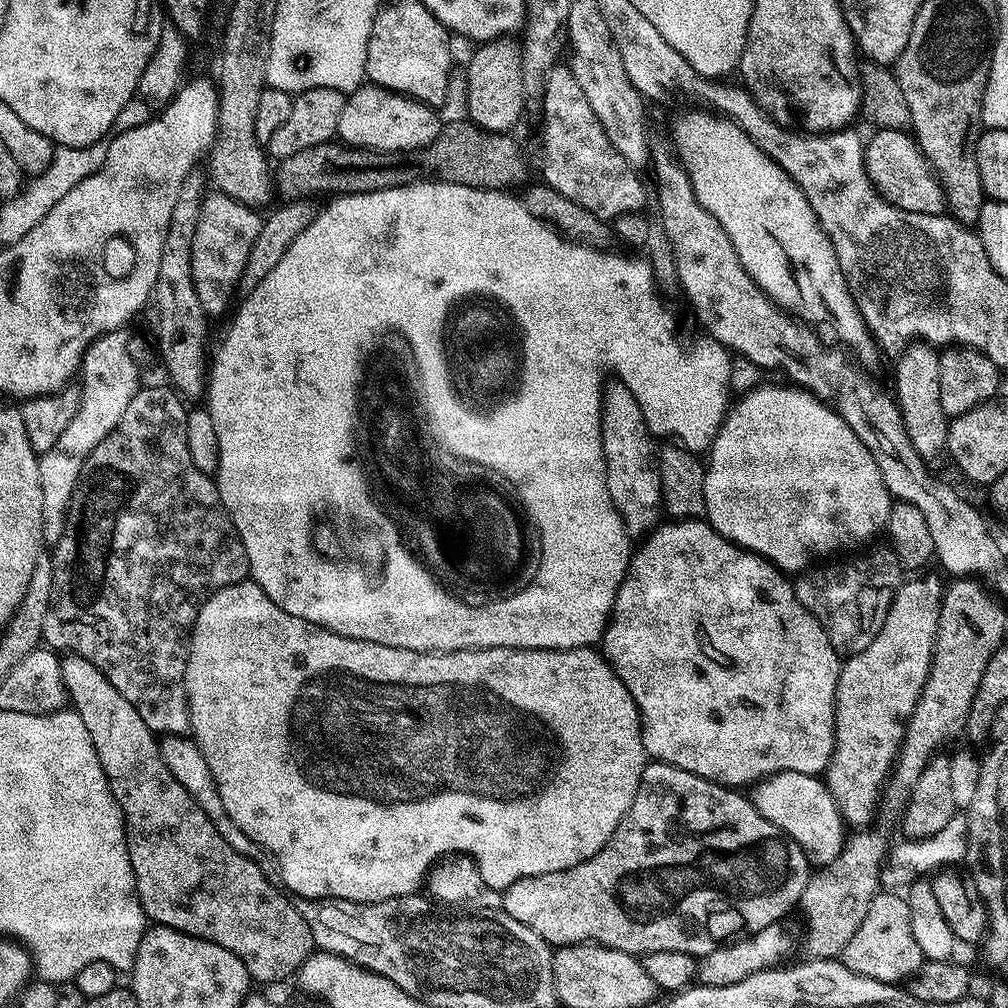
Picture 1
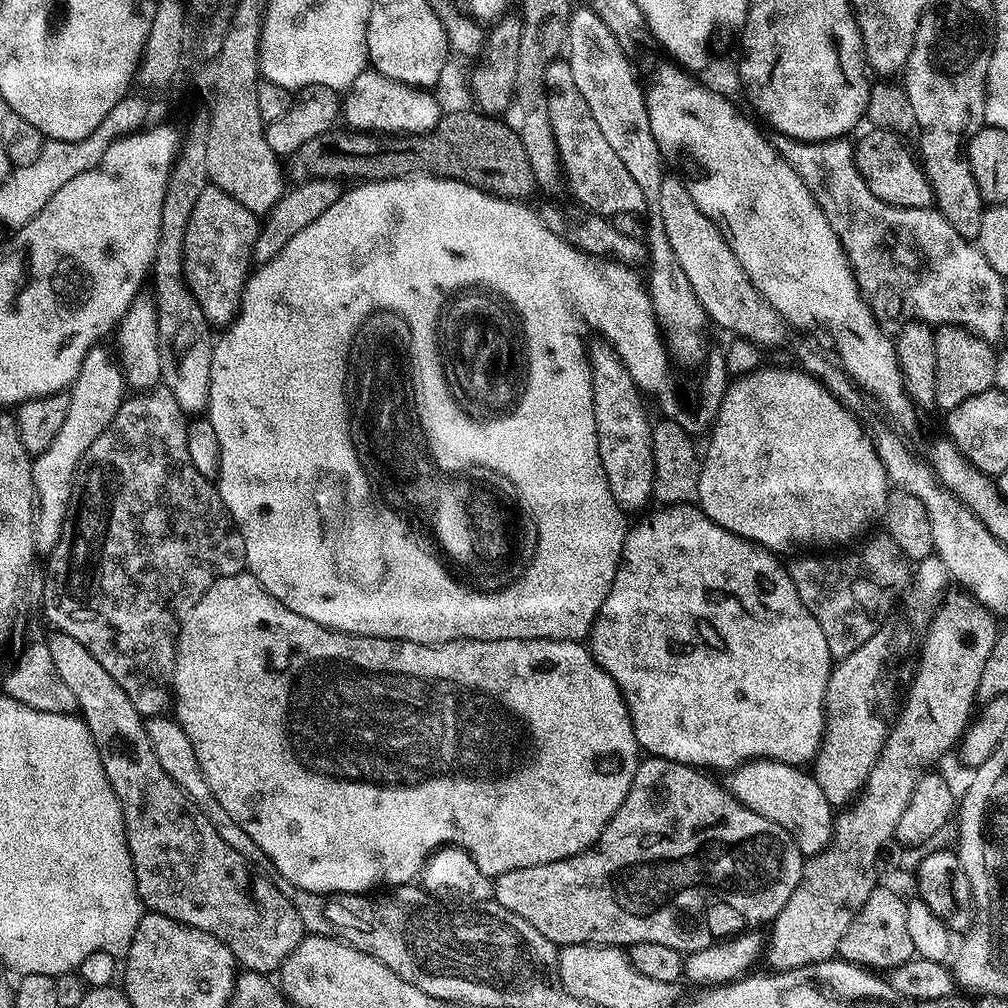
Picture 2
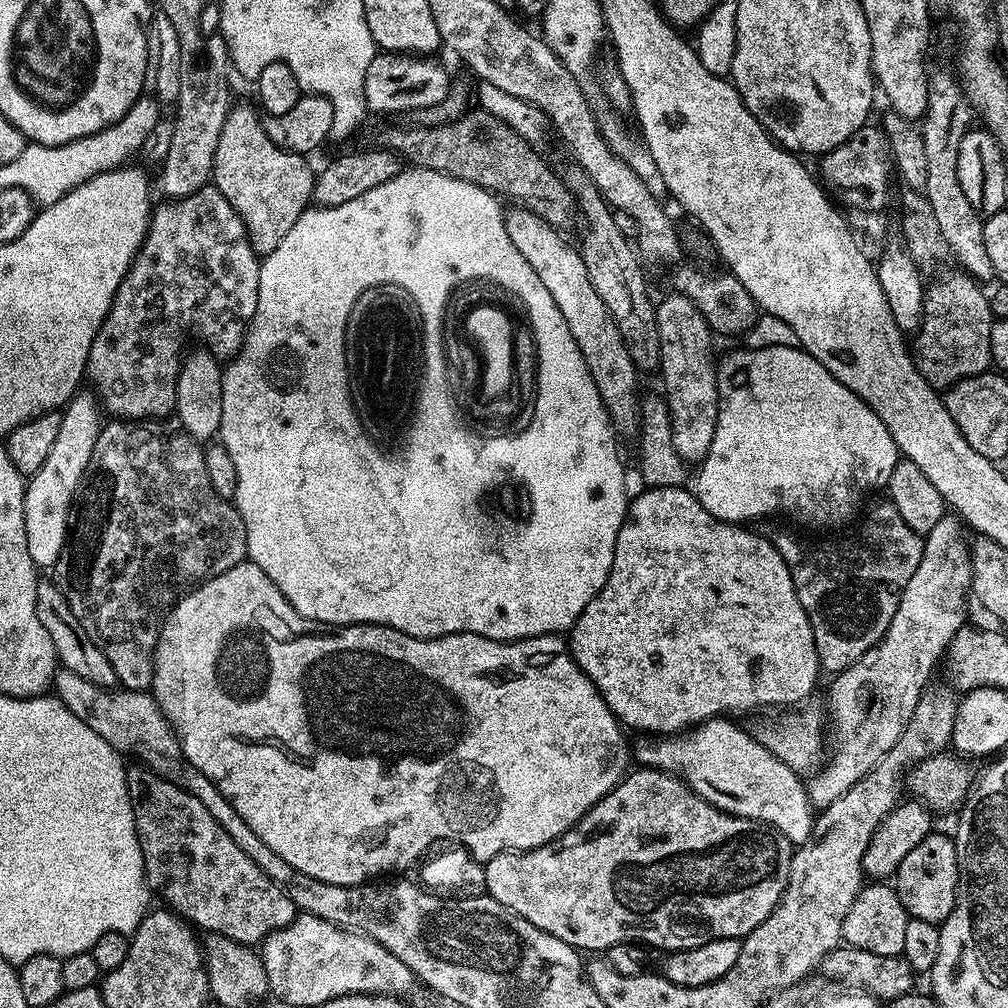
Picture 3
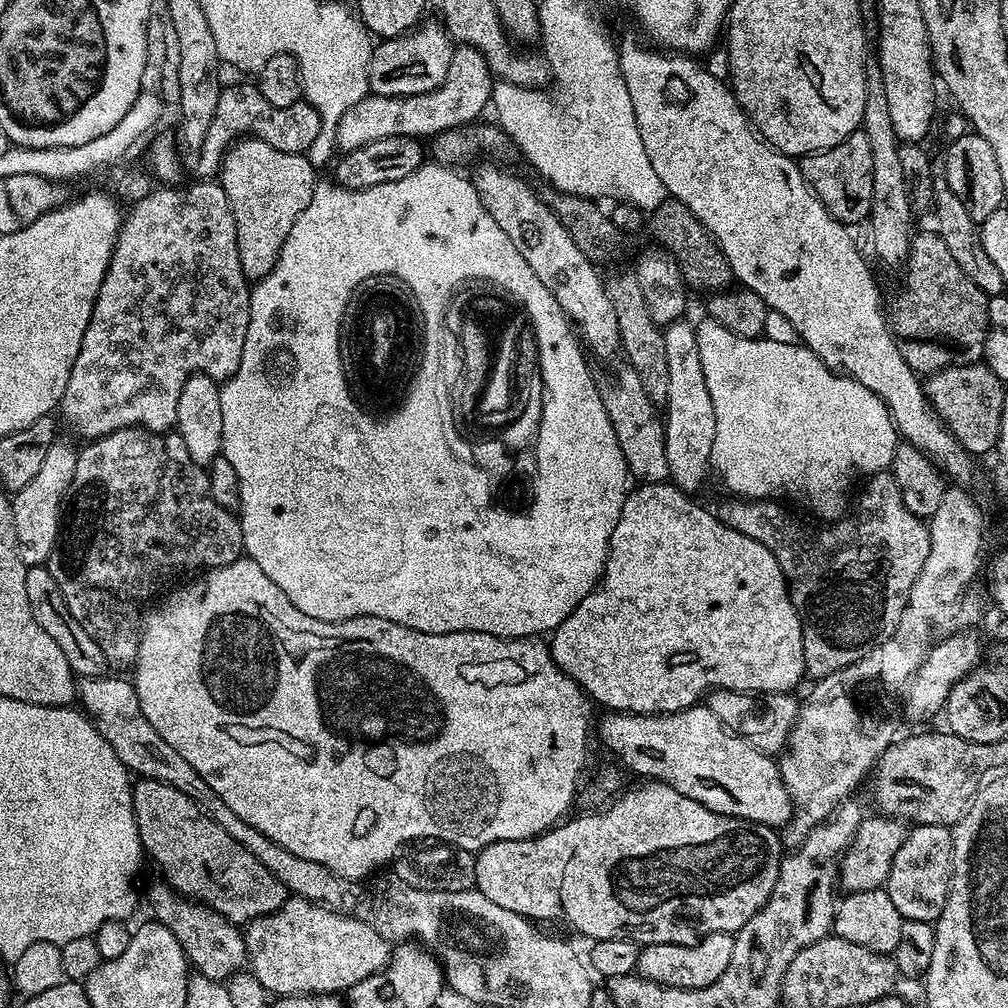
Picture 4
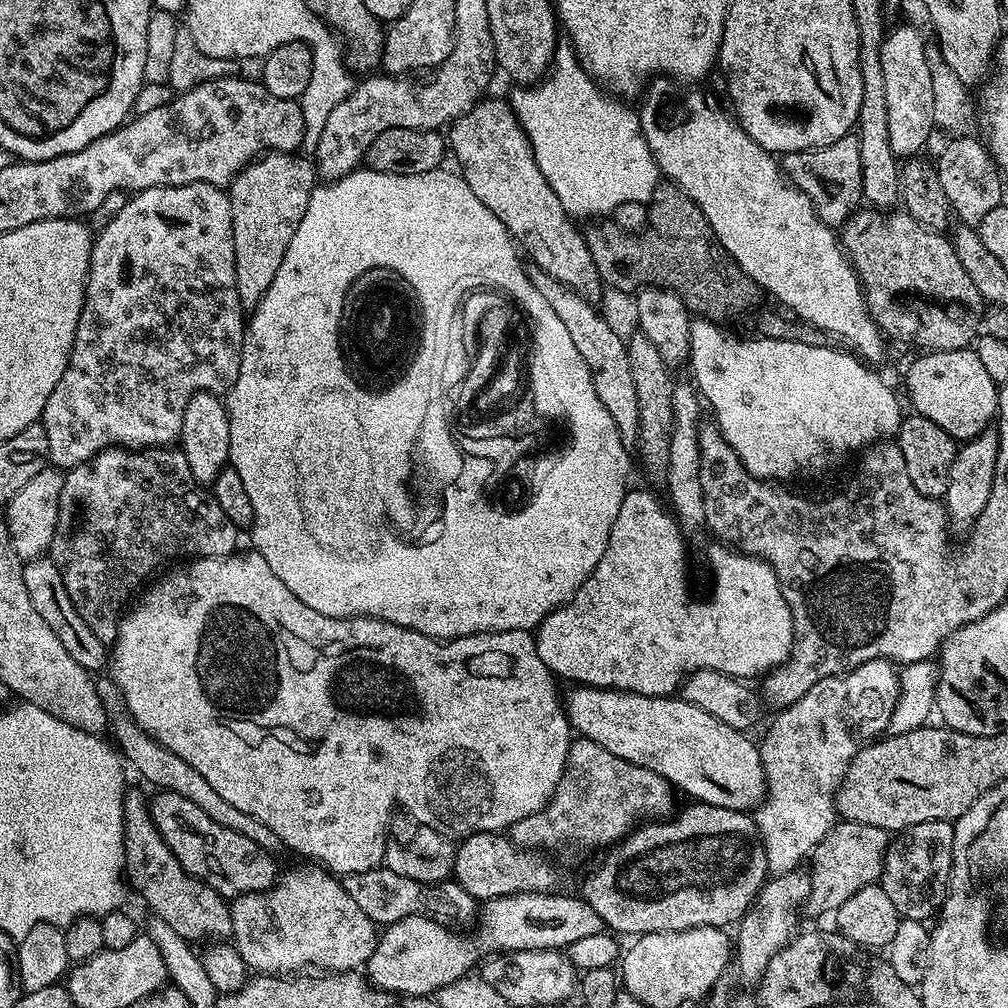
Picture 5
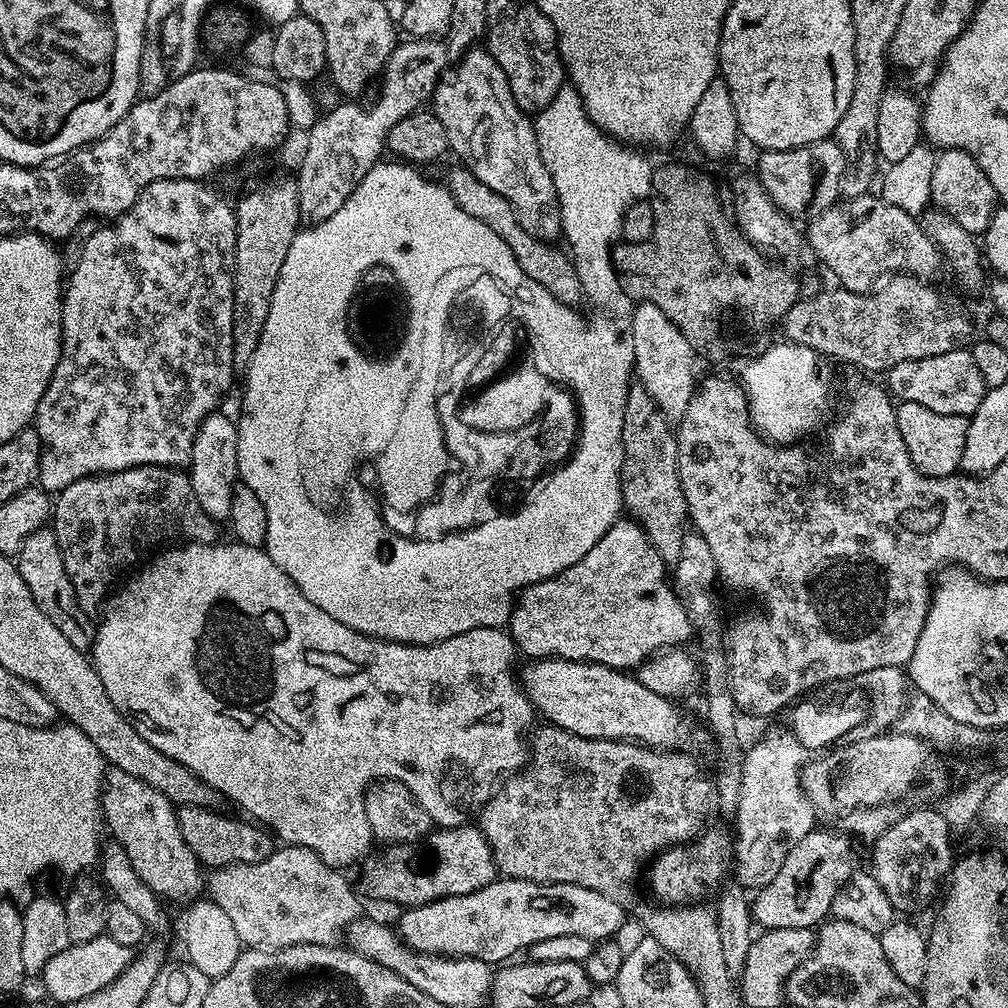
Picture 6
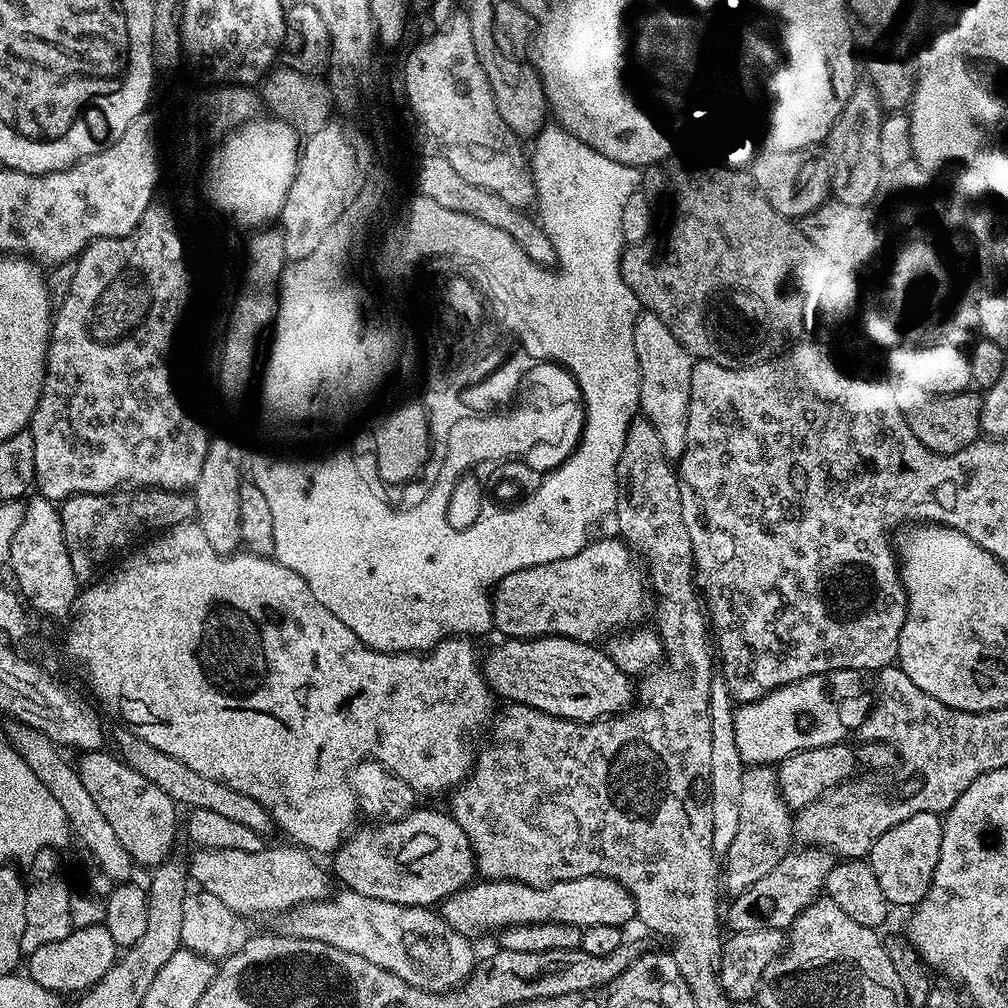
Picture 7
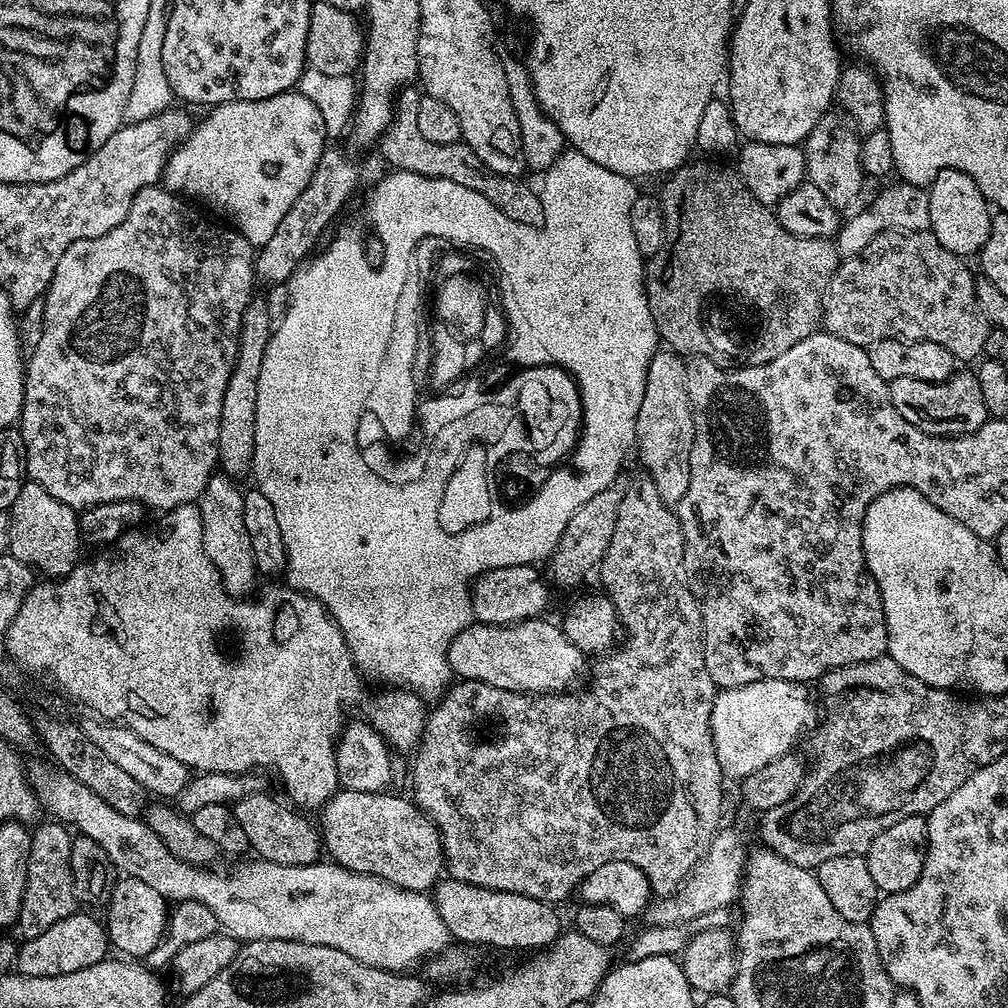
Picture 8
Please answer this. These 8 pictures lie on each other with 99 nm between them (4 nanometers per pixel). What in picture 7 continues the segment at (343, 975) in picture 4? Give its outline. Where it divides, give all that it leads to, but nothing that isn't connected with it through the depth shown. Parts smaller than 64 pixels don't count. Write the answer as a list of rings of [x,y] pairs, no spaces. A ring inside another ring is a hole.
[[[265,846],[260,852],[247,852],[246,850],[214,850],[213,848],[196,848],[193,856],[187,857],[188,874],[193,881],[197,880],[203,891],[214,894],[230,910],[234,910],[239,916],[251,918],[251,916],[264,916],[267,912],[291,913],[302,904],[323,900],[329,895],[328,880],[330,876],[315,864],[313,857],[305,849],[299,846],[287,846],[288,848],[272,848]]]

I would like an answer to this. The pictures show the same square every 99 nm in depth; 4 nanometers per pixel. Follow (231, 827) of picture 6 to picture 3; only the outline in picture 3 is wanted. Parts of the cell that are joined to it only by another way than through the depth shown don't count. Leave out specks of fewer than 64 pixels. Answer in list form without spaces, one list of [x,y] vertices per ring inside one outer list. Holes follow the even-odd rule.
[[[157,772],[127,773],[128,797],[134,810],[134,826],[140,835],[140,849],[144,855],[144,881],[149,889],[165,900],[167,907],[177,916],[188,921],[197,929],[205,928],[205,933],[225,936],[239,944],[256,946],[272,932],[285,928],[298,915],[294,902],[285,894],[281,885],[266,875],[242,850],[238,850],[234,838],[214,822],[210,810],[186,790],[174,786]]]

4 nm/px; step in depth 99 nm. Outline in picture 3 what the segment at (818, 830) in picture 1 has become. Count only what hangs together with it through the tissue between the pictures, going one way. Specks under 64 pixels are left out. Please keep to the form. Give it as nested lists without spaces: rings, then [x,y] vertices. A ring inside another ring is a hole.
[[[731,719],[706,720],[691,734],[673,734],[661,740],[641,739],[644,741],[634,748],[635,759],[637,756],[643,767],[659,768],[680,777],[706,803],[732,816],[770,824],[793,846],[807,844],[812,838],[814,805],[805,781],[763,748],[751,731],[743,732],[728,720]]]

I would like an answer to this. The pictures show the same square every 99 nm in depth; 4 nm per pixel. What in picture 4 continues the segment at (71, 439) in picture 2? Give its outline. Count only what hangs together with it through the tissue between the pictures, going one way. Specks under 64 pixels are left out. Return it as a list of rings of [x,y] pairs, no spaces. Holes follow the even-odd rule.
[[[63,442],[52,444],[35,478],[26,482],[26,486],[22,486],[22,490],[18,490],[11,497],[18,554],[29,566],[44,566],[51,561],[52,552],[56,549],[56,538],[60,535],[62,509],[68,495],[68,487],[74,478],[77,455],[75,447],[72,449]]]

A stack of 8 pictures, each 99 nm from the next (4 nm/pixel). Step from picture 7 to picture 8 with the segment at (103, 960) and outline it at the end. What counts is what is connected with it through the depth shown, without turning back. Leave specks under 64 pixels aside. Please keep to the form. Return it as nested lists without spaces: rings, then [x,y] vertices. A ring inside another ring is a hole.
[[[77,910],[72,915],[62,918],[62,922],[54,922],[50,930],[38,934],[38,938],[24,940],[19,945],[14,961],[14,968],[21,976],[61,976],[74,974],[74,970],[86,970],[86,966],[94,966],[94,962],[105,959],[110,952],[110,941],[103,923],[100,924],[84,910]]]

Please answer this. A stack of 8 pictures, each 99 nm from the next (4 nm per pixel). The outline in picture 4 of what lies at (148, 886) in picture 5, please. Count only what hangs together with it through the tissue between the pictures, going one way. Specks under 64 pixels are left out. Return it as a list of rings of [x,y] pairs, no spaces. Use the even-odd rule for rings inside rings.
[[[157,882],[149,890],[148,904],[156,915],[153,916],[155,923],[166,926],[166,930],[170,930],[174,938],[178,938],[178,946],[182,946],[182,950],[188,955],[189,965],[199,975],[224,982],[248,964],[243,931],[237,925],[231,924],[222,914],[215,912],[213,908],[185,898],[163,882]]]

